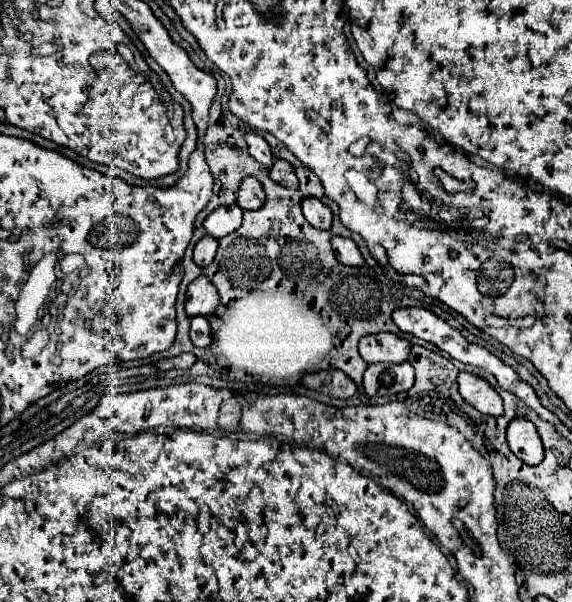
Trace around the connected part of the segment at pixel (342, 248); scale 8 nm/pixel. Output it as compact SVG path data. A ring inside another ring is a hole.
M333 236L331 238L331 246L333 246L333 252L337 256L337 260L345 266L363 266L365 260L357 248L357 244L351 240L351 238L343 238L343 236Z

